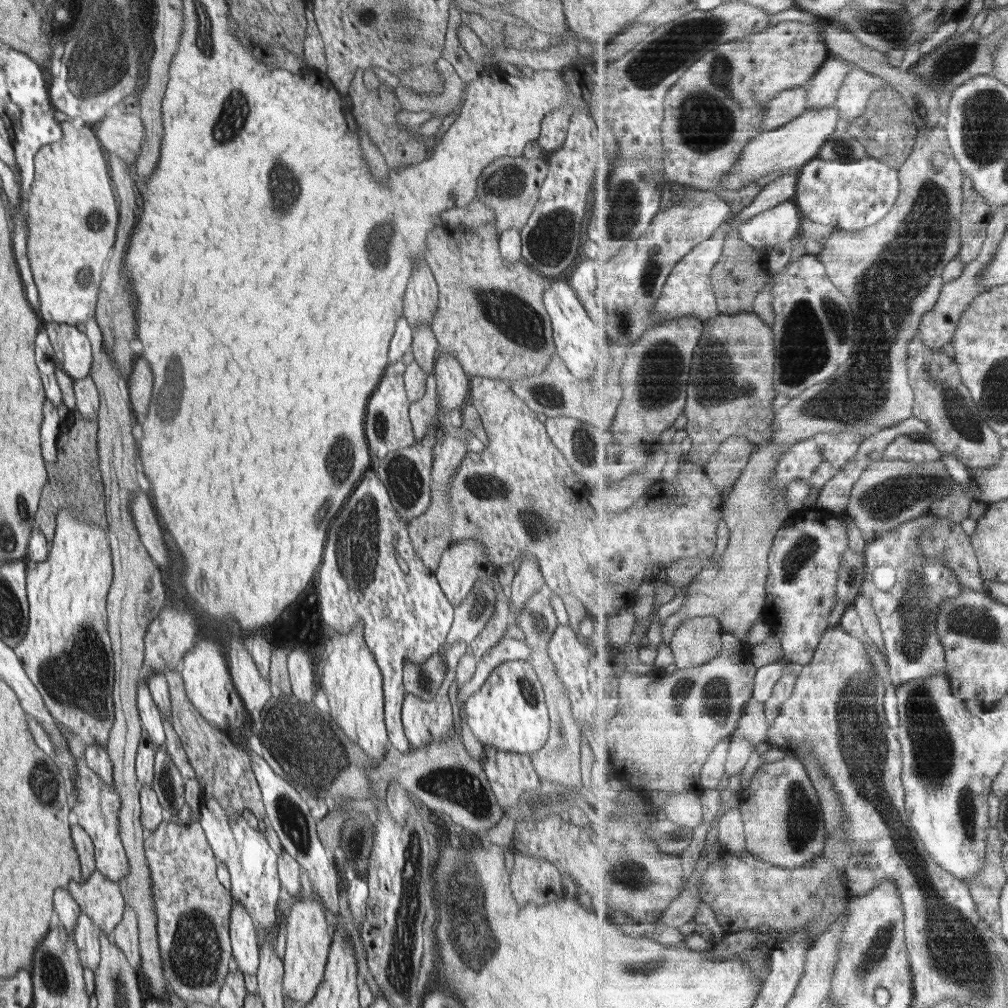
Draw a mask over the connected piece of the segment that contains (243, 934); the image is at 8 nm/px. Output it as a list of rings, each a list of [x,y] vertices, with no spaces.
[[[232,900],[230,910],[229,936],[233,951],[233,967],[246,974],[257,974],[259,967],[259,946],[257,944],[256,924],[242,904]]]

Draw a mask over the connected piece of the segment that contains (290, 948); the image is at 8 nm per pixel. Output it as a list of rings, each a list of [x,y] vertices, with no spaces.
[[[298,898],[289,903],[287,912],[286,953],[282,990],[285,996],[305,1007],[316,994],[325,974],[329,955],[330,934],[324,904],[313,898]]]

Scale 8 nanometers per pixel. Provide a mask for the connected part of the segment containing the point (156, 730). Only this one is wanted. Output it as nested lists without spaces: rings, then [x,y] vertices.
[[[141,678],[138,682],[138,690],[136,690],[137,709],[141,718],[142,730],[150,734],[150,738],[154,740],[154,747],[160,748],[165,746],[165,730],[163,726],[163,719],[152,700],[150,688],[146,678]]]

